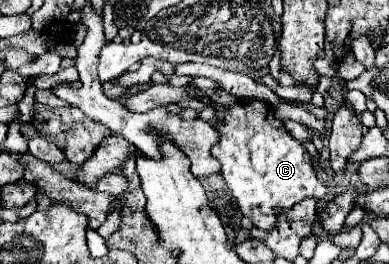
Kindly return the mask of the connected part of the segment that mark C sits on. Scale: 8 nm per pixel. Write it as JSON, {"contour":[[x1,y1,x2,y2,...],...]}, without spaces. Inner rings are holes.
{"contour":[[237,103,229,107,227,113,217,113,217,119,223,123,215,125,221,131,221,139,211,149,211,155,221,163,221,175,237,199,241,213,249,217,257,229,275,229,279,213,305,197,323,199,329,193,329,189,317,181,309,153,289,135,283,121,275,117,273,107,267,103]]}

